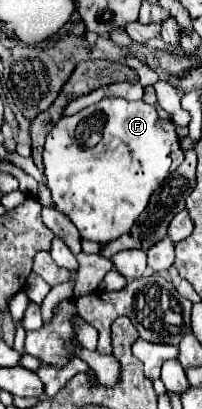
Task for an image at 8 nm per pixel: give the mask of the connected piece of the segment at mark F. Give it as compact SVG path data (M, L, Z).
M105 97L101 99L99 103L71 115L71 117L63 117L53 129L51 133L47 135L47 141L45 141L45 149L43 149L43 167L45 167L45 175L47 175L47 181L49 181L49 189L53 193L53 201L55 201L55 209L57 211L63 211L71 223L79 229L81 237L83 239L89 239L89 241L97 241L97 243L109 243L113 239L119 239L119 235L127 233L135 219L143 213L143 209L147 207L149 203L149 197L151 193L163 183L163 179L167 175L171 175L179 165L183 163L183 149L179 145L179 139L177 139L177 133L175 133L175 127L171 121L163 121L159 119L157 115L157 109L153 105L147 105L145 101L127 101L127 99L119 99L119 97Z

